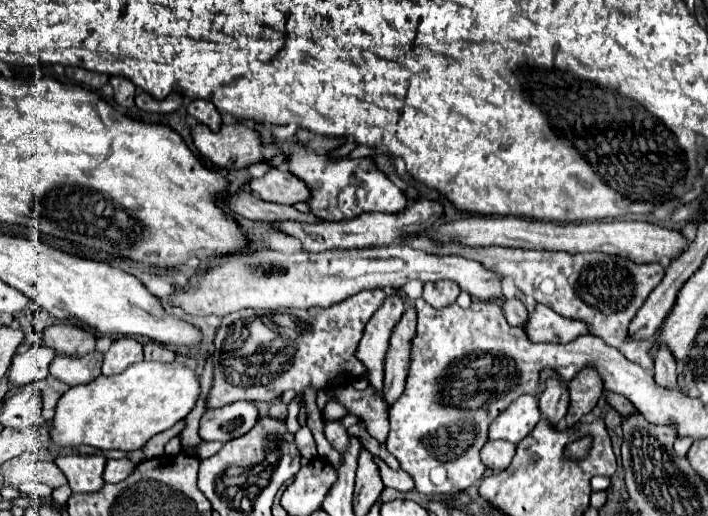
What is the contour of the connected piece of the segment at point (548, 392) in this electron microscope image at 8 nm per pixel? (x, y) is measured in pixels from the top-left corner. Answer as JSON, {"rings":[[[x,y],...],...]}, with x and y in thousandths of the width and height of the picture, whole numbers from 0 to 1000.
{"rings":[[[792,733],[773,736],[773,752],[761,767],[761,798],[784,826],[801,798],[804,760],[801,744]]]}

